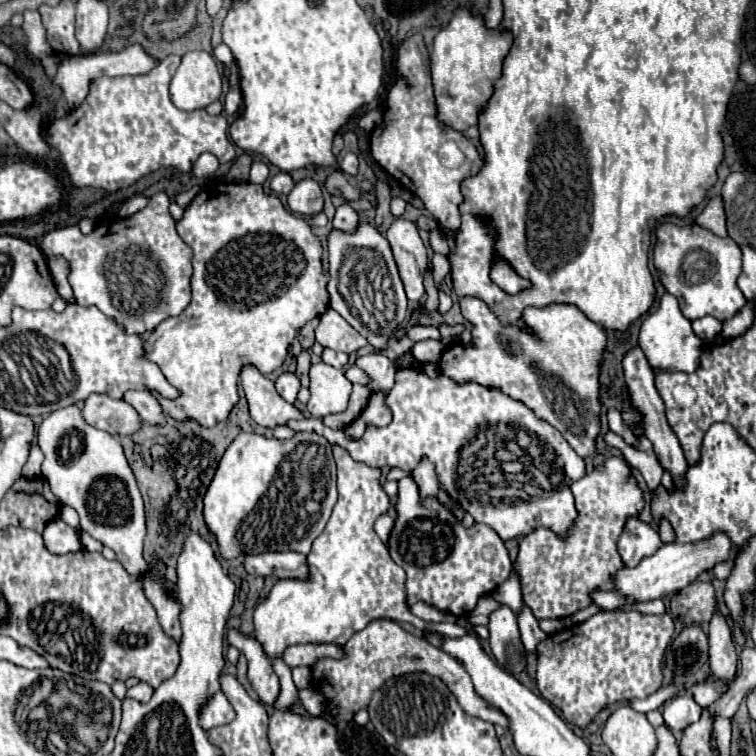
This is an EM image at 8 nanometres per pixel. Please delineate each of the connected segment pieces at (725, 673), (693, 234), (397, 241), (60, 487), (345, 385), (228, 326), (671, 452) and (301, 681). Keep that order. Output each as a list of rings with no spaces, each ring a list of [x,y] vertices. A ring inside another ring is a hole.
[[[714,610],[714,616],[708,626],[708,642],[710,642],[710,668],[722,680],[732,680],[738,668],[738,654],[734,650],[734,640],[730,634],[730,626],[726,618]]]
[[[664,222],[656,228],[656,246],[652,256],[660,282],[678,298],[680,310],[688,320],[714,316],[724,322],[746,304],[746,298],[736,284],[742,270],[742,256],[738,244],[730,236],[720,238],[698,224],[678,226]]]
[[[398,218],[390,224],[386,238],[392,246],[394,260],[398,264],[398,272],[404,282],[408,300],[420,302],[424,296],[422,276],[428,266],[428,250],[418,234],[416,224],[406,218]]]
[[[68,406],[44,418],[44,422],[38,428],[38,446],[44,452],[42,476],[48,480],[54,496],[58,496],[62,504],[78,512],[80,526],[84,532],[88,532],[92,538],[96,538],[98,542],[116,552],[116,560],[124,566],[128,574],[142,578],[150,570],[150,564],[142,556],[142,546],[146,538],[144,504],[134,474],[124,458],[122,444],[108,432],[86,424],[82,418],[82,410],[78,406]],[[72,430],[78,430],[84,436],[82,454],[78,454],[78,460],[66,464],[60,460],[60,440],[64,438],[64,434],[70,434]],[[96,480],[98,480],[98,498],[96,498],[96,512],[92,514],[88,490]]]
[[[324,362],[312,364],[310,368],[310,402],[308,412],[314,418],[344,412],[352,392],[352,382],[344,376],[344,370],[332,368]]]
[[[218,184],[202,190],[186,208],[176,228],[180,238],[194,250],[192,300],[180,316],[160,322],[156,330],[146,336],[146,358],[156,362],[166,380],[182,392],[178,400],[158,396],[162,410],[174,420],[192,418],[202,426],[214,426],[226,420],[228,412],[238,402],[236,384],[242,366],[254,364],[262,374],[274,372],[284,364],[298,330],[308,320],[328,310],[328,272],[322,266],[320,238],[304,220],[294,218],[278,196],[266,196],[258,184]]]
[[[640,346],[632,348],[626,352],[624,360],[622,360],[622,366],[624,366],[624,378],[626,378],[626,384],[630,388],[630,394],[632,394],[632,402],[636,406],[636,410],[642,412],[642,418],[644,418],[644,430],[646,430],[646,438],[652,442],[652,450],[660,462],[660,466],[672,474],[672,482],[676,482],[676,478],[684,478],[684,470],[688,470],[688,464],[686,464],[686,458],[682,454],[682,448],[674,436],[674,432],[670,430],[668,422],[666,422],[666,416],[664,416],[664,402],[662,398],[658,396],[658,390],[654,386],[654,370],[652,366],[648,366],[648,360],[644,358],[644,352],[640,350]]]
[[[308,666],[292,668],[292,680],[294,680],[294,684],[296,684],[298,690],[308,688],[310,686],[310,668]]]

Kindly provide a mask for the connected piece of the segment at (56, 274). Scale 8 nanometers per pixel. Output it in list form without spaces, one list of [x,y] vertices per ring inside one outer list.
[[[50,256],[48,258],[48,268],[50,268],[50,276],[56,284],[56,290],[58,294],[62,294],[68,302],[74,302],[74,296],[72,296],[72,288],[68,284],[68,274],[70,274],[70,266],[64,258],[60,256]]]

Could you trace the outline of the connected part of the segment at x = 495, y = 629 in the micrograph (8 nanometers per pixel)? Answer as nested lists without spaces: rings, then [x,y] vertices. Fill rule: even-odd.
[[[502,606],[500,610],[492,612],[488,630],[490,630],[490,650],[498,660],[498,664],[510,674],[526,672],[528,656],[520,642],[514,612],[508,606]]]

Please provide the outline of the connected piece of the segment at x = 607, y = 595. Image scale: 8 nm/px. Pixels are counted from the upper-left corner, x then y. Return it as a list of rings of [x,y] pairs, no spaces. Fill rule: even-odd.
[[[724,532],[712,534],[712,538],[704,538],[700,542],[690,544],[664,544],[656,554],[640,560],[634,568],[620,568],[614,576],[614,588],[612,590],[594,590],[592,592],[592,604],[596,604],[604,612],[618,610],[626,604],[636,602],[650,602],[662,596],[670,596],[680,592],[684,586],[694,582],[702,572],[710,572],[712,566],[726,562],[730,558],[732,540]]]

